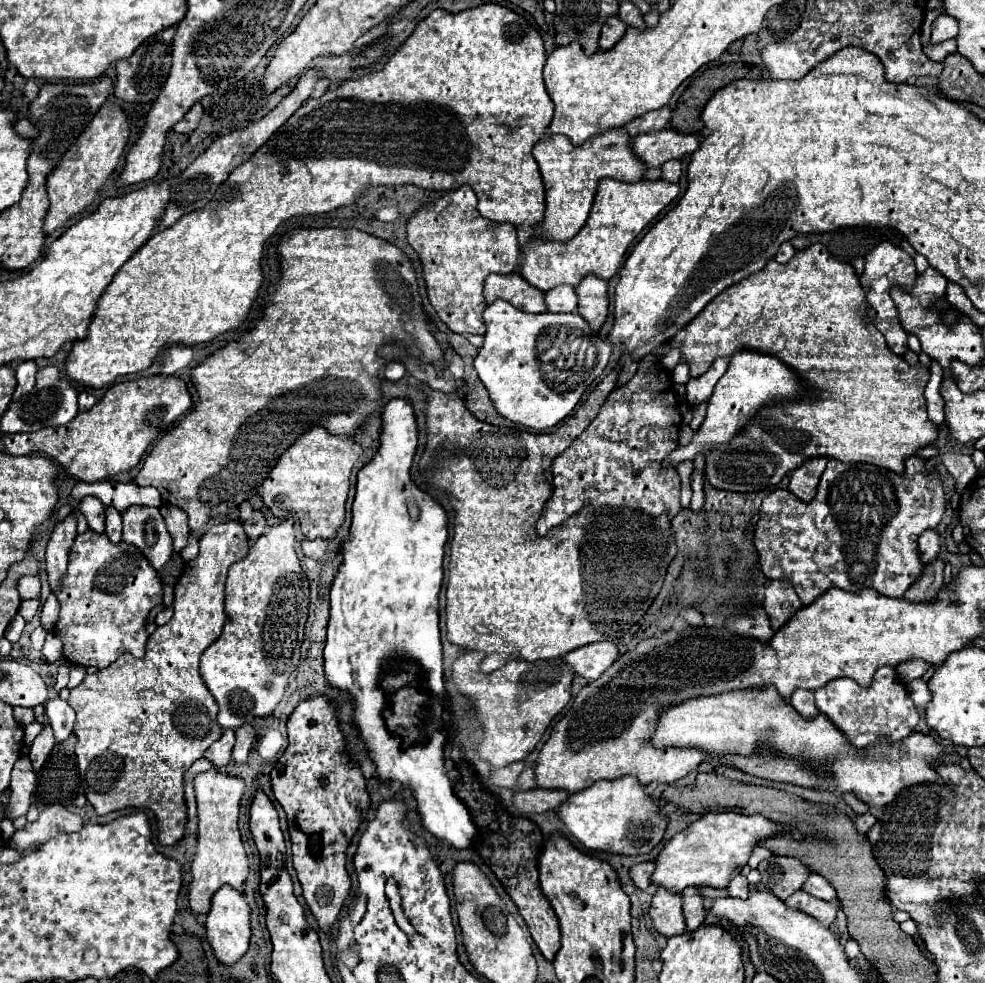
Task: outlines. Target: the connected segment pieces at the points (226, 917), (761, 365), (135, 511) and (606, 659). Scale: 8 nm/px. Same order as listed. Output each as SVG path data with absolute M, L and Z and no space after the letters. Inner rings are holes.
M221 887L213 897L211 897L211 911L205 917L205 931L207 931L207 941L213 949L213 955L217 957L219 963L223 965L233 965L237 963L245 951L249 949L249 937L251 937L251 927L249 927L249 915L251 909L243 897L243 893L231 889L231 887Z
M741 351L735 353L731 357L729 369L725 371L725 375L719 379L719 383L715 385L715 391L709 399L707 405L707 417L701 425L701 429L693 435L691 443L685 447L677 447L665 463L675 465L677 461L685 461L685 459L695 459L695 455L699 451L709 453L713 449L713 445L721 445L723 441L729 441L735 433L739 433L739 429L767 403L771 401L791 401L795 397L799 397L799 391L803 391L799 377L795 377L795 371L791 371L789 367L785 367L783 363L777 361L777 357L771 355L763 355L757 351Z
M131 505L123 511L123 541L141 549L151 567L161 573L173 555L173 539L157 507Z
M611 641L591 643L591 645L585 645L585 647L573 649L571 653L565 655L569 667L577 675L587 677L589 681L597 679L617 657L619 657L619 649Z

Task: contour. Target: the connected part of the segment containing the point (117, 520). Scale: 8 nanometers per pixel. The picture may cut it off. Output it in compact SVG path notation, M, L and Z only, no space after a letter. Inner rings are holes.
M107 507L105 525L107 525L105 533L111 539L111 543L119 543L121 541L121 513L115 507Z

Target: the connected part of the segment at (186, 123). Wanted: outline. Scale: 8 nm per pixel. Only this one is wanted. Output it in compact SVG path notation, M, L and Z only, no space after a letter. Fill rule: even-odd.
M195 103L195 105L187 111L187 115L173 127L173 131L177 131L177 133L191 133L191 131L197 127L201 115L203 115L203 107L201 107L201 103Z

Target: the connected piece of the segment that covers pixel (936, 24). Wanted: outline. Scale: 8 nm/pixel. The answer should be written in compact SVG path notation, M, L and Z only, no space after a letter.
M939 15L933 21L933 31L931 31L931 43L943 43L947 39L953 39L957 35L957 19L949 15Z

